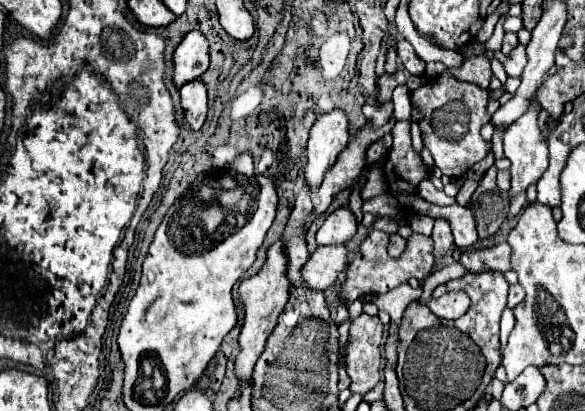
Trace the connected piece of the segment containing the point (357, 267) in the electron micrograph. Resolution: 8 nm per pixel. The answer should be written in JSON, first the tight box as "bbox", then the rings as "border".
{"bbox":[338,229,434,305],"border":[[[372,229],[368,233],[368,237],[362,241],[362,245],[360,245],[360,249],[356,253],[356,259],[346,269],[346,281],[342,283],[342,287],[338,291],[338,299],[342,303],[348,305],[354,299],[358,299],[360,295],[388,293],[390,289],[406,283],[410,277],[416,277],[418,281],[422,281],[434,267],[434,253],[432,253],[434,245],[432,245],[432,239],[426,237],[426,235],[412,233],[408,243],[406,243],[406,251],[398,259],[388,257],[386,247],[388,247],[388,235],[382,233],[382,231]]]}

